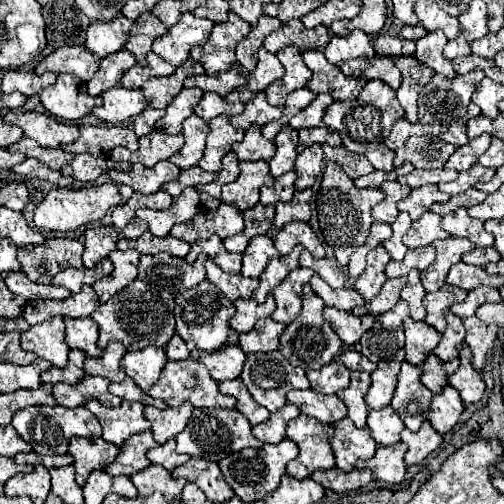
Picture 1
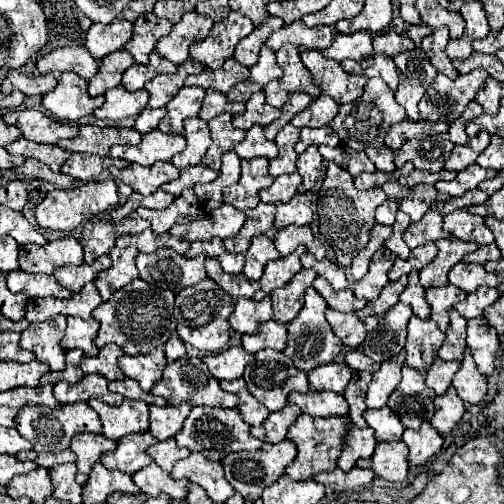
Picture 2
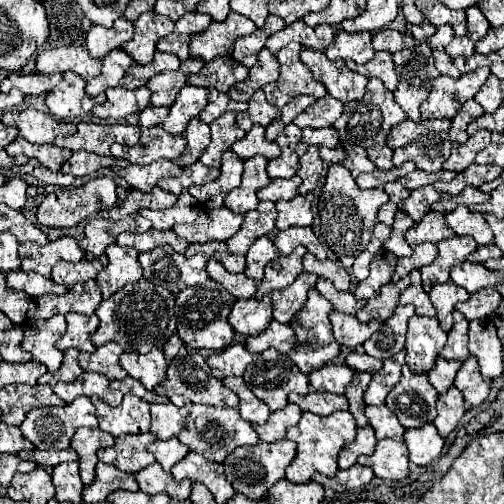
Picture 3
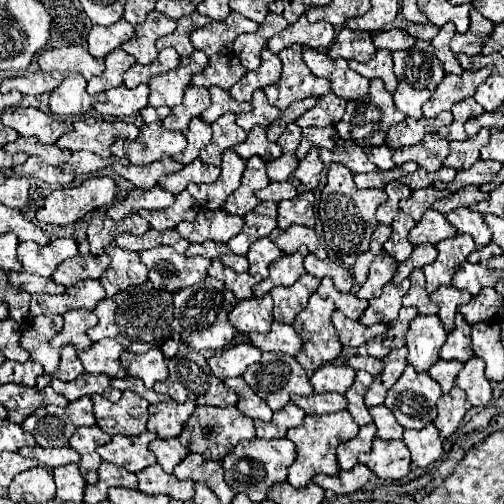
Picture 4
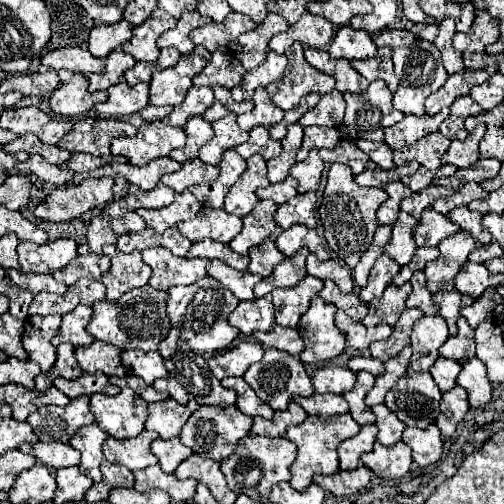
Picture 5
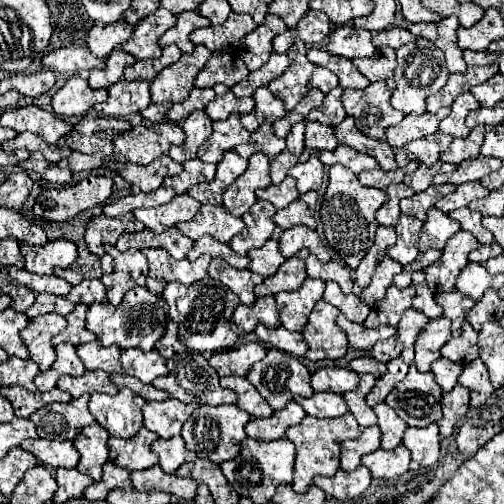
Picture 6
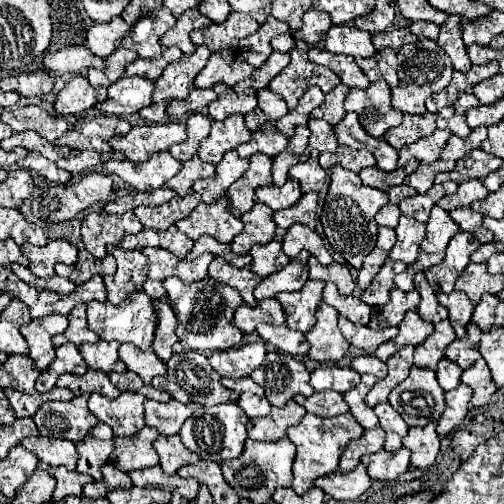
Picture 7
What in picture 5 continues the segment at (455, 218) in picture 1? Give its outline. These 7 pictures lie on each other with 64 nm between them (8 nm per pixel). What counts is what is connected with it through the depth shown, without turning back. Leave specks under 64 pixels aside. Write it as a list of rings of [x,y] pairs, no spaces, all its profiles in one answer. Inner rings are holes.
[[[460,206],[460,208],[452,210],[448,214],[448,218],[452,222],[456,222],[464,232],[470,232],[478,244],[488,244],[492,240],[490,232],[480,224],[480,220],[482,220],[482,214],[480,212],[472,212],[466,206]]]

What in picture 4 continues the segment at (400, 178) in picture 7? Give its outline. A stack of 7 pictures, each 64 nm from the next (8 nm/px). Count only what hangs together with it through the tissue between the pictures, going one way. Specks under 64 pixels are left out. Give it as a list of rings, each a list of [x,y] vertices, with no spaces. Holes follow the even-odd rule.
[[[376,170],[376,172],[368,172],[368,174],[356,174],[354,176],[354,182],[358,188],[384,188],[392,178],[396,178],[398,172],[390,170],[390,172],[382,172],[382,170]]]

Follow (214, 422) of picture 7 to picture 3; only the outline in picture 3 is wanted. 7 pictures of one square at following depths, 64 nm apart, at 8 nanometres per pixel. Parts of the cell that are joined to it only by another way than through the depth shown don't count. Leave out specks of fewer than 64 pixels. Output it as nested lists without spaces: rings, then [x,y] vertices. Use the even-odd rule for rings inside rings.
[[[194,406],[194,414],[190,414],[186,426],[178,434],[178,440],[186,444],[192,452],[202,454],[210,462],[224,462],[224,458],[238,446],[256,444],[258,436],[252,424],[244,420],[238,408],[214,408],[214,406]]]

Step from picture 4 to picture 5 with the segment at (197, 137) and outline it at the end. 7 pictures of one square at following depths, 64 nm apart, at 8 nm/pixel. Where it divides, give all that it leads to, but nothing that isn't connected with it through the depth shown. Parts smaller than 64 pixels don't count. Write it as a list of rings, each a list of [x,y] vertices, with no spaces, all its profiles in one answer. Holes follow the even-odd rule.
[[[194,116],[184,126],[184,132],[188,136],[186,146],[180,148],[180,150],[170,152],[170,158],[180,162],[180,164],[184,164],[188,160],[194,160],[198,156],[200,146],[204,146],[212,138],[212,126],[210,126],[208,120],[204,120],[204,116]]]

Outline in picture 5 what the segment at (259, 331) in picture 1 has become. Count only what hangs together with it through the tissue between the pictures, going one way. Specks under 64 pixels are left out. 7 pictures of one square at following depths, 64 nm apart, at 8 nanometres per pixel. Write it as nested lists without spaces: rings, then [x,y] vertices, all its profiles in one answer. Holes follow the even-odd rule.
[[[276,326],[272,332],[254,332],[254,338],[264,348],[278,348],[292,356],[298,356],[304,350],[304,342],[302,342],[298,330],[294,330],[294,328]]]

